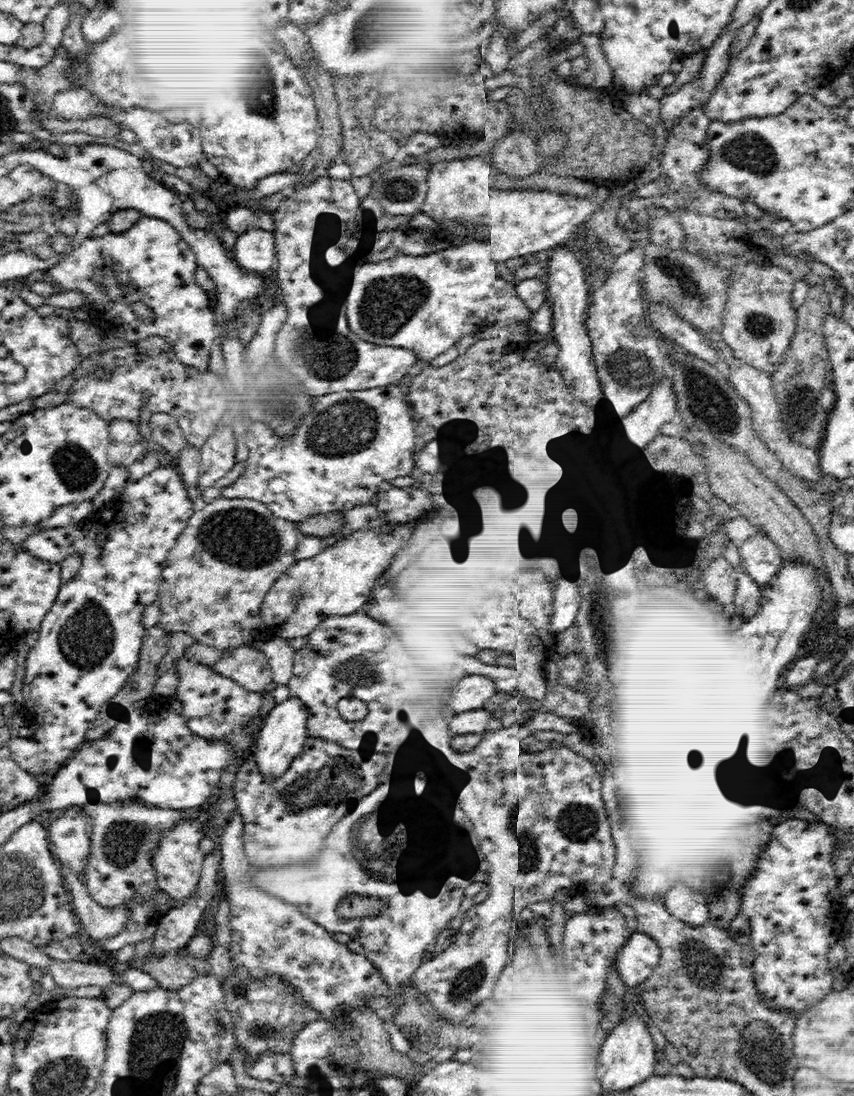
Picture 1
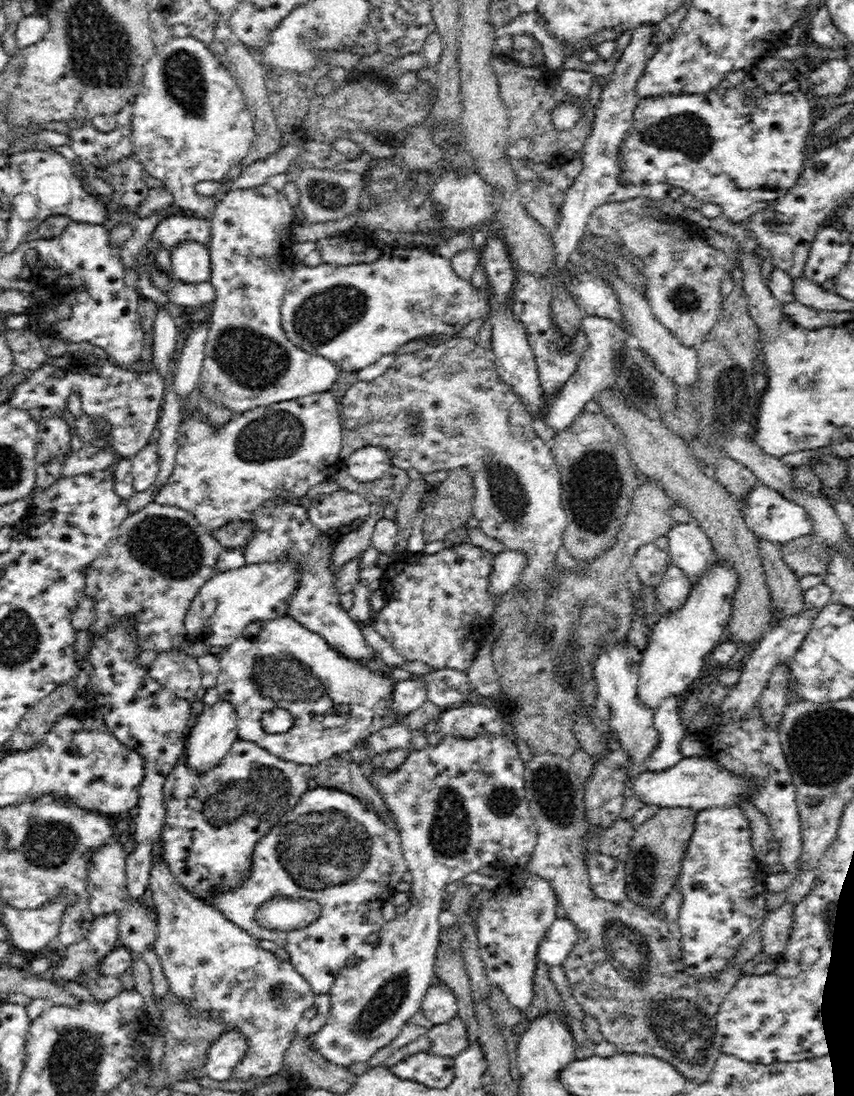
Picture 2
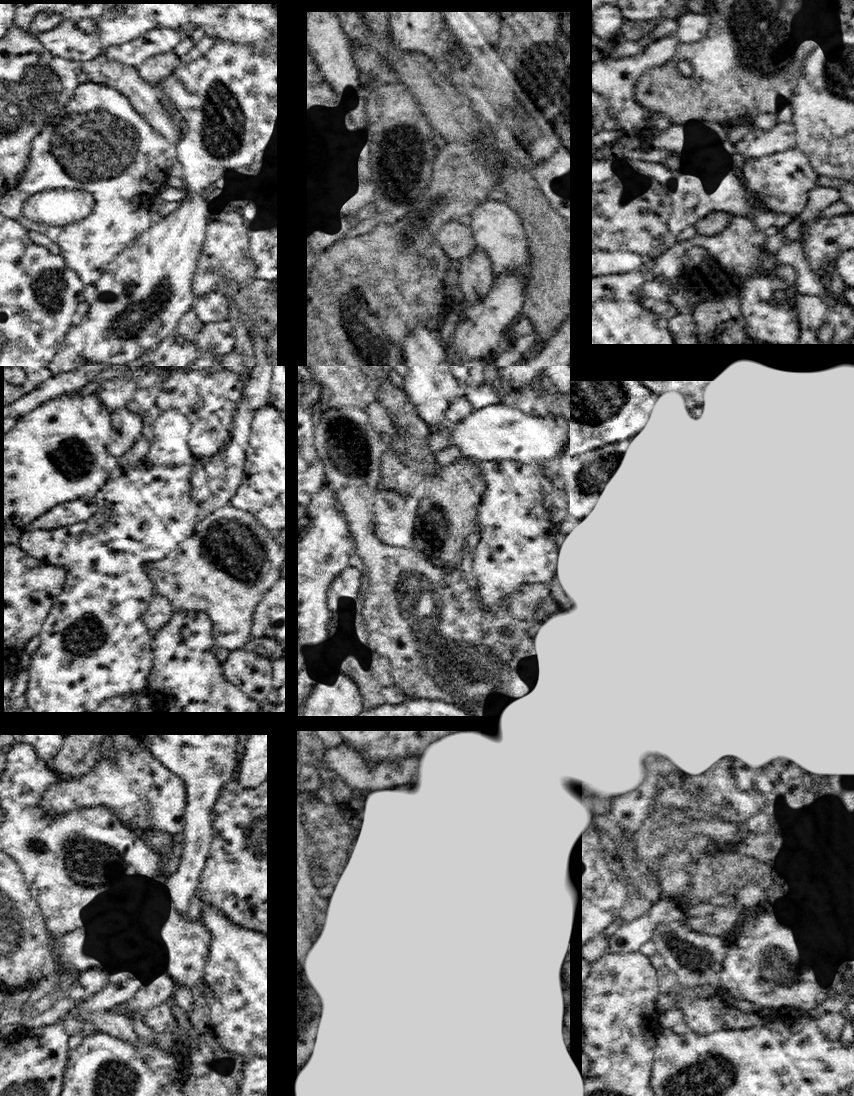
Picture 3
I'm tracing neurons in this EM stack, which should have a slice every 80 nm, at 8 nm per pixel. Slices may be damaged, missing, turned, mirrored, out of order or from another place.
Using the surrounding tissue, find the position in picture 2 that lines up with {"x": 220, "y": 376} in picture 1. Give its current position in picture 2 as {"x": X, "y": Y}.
{"x": 151, "y": 383}

